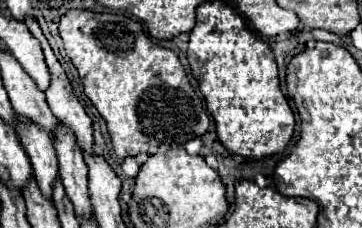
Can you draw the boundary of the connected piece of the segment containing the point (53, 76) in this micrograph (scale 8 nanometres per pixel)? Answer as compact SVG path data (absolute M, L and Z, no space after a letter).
M28 16L26 26L32 32L32 36L40 42L42 52L44 52L44 60L46 60L48 70L50 70L50 86L46 88L44 94L48 98L48 106L52 108L52 114L58 120L62 120L62 124L72 128L74 134L76 134L78 146L82 150L90 152L92 146L94 146L94 140L92 140L92 120L84 112L84 108L80 106L78 98L74 96L70 80L66 78L66 72L62 70L60 62L56 60L56 56L54 56L54 52L52 52L52 48L48 44L48 40L44 38L38 22L32 16Z

